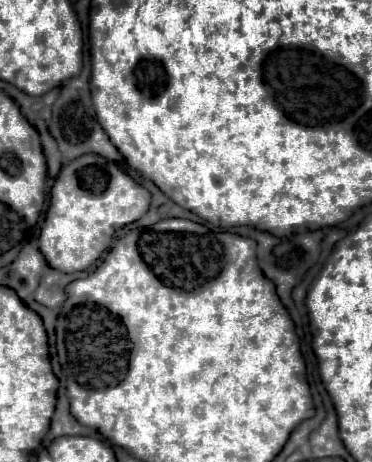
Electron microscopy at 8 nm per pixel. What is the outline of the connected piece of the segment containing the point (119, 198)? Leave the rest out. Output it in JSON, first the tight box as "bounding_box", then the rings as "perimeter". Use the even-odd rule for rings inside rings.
{"bounding_box":[40,154,150,272],"perimeter":[[[86,154],[62,166],[50,192],[50,208],[40,232],[40,252],[60,272],[78,272],[94,264],[112,244],[112,234],[142,218],[150,208],[150,192],[136,184],[114,162]]]}

